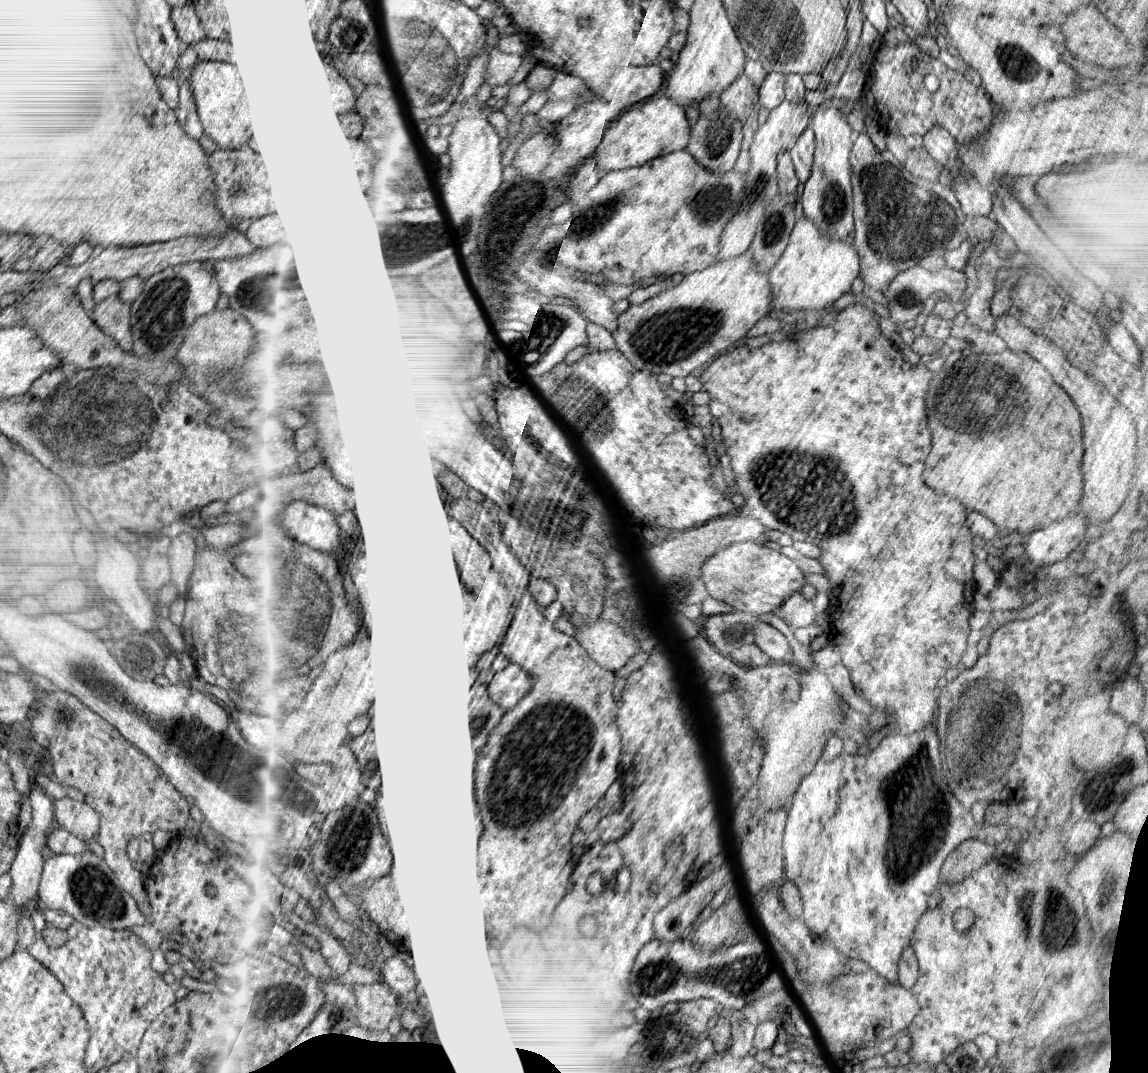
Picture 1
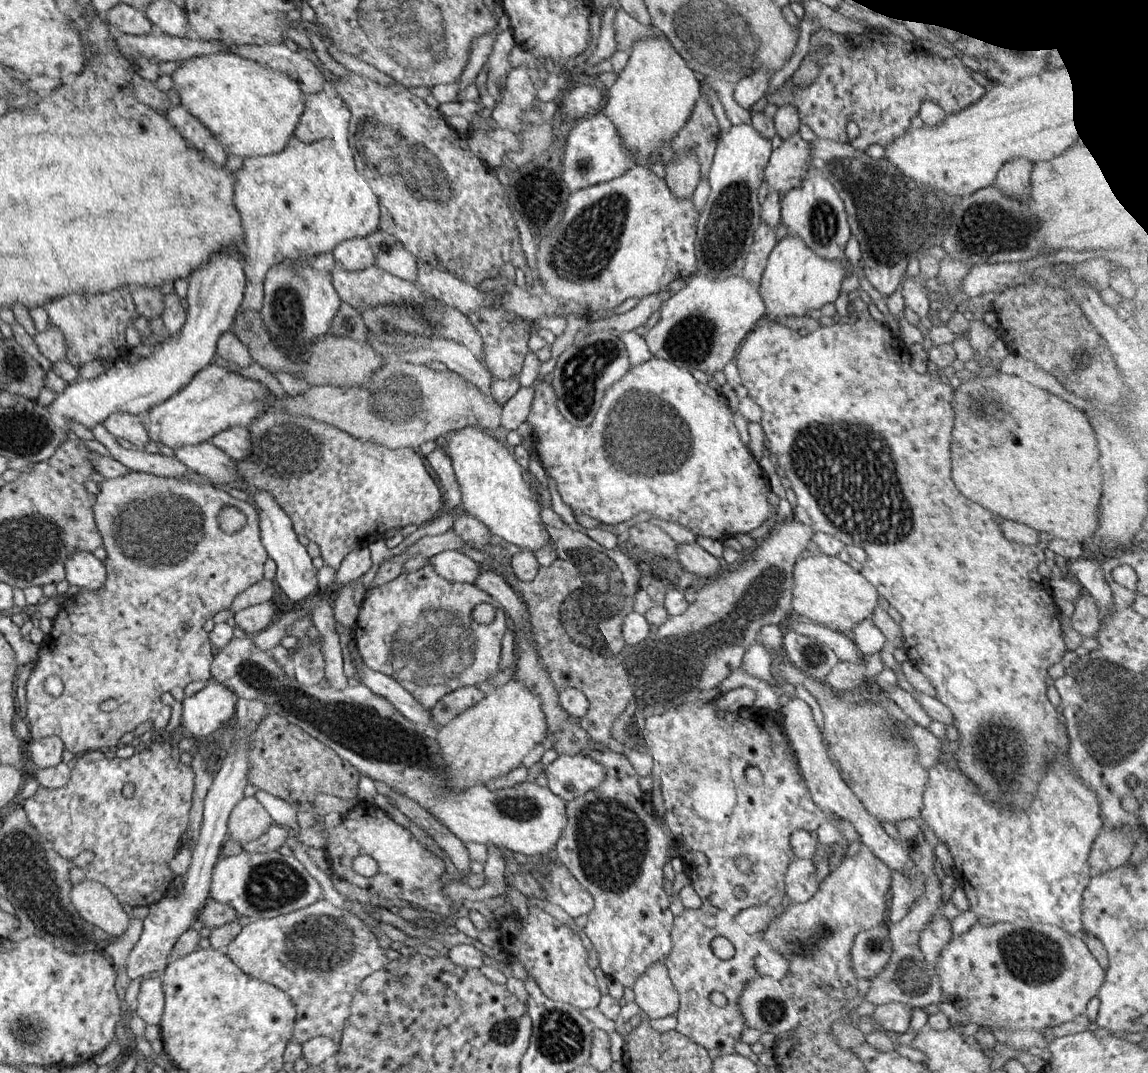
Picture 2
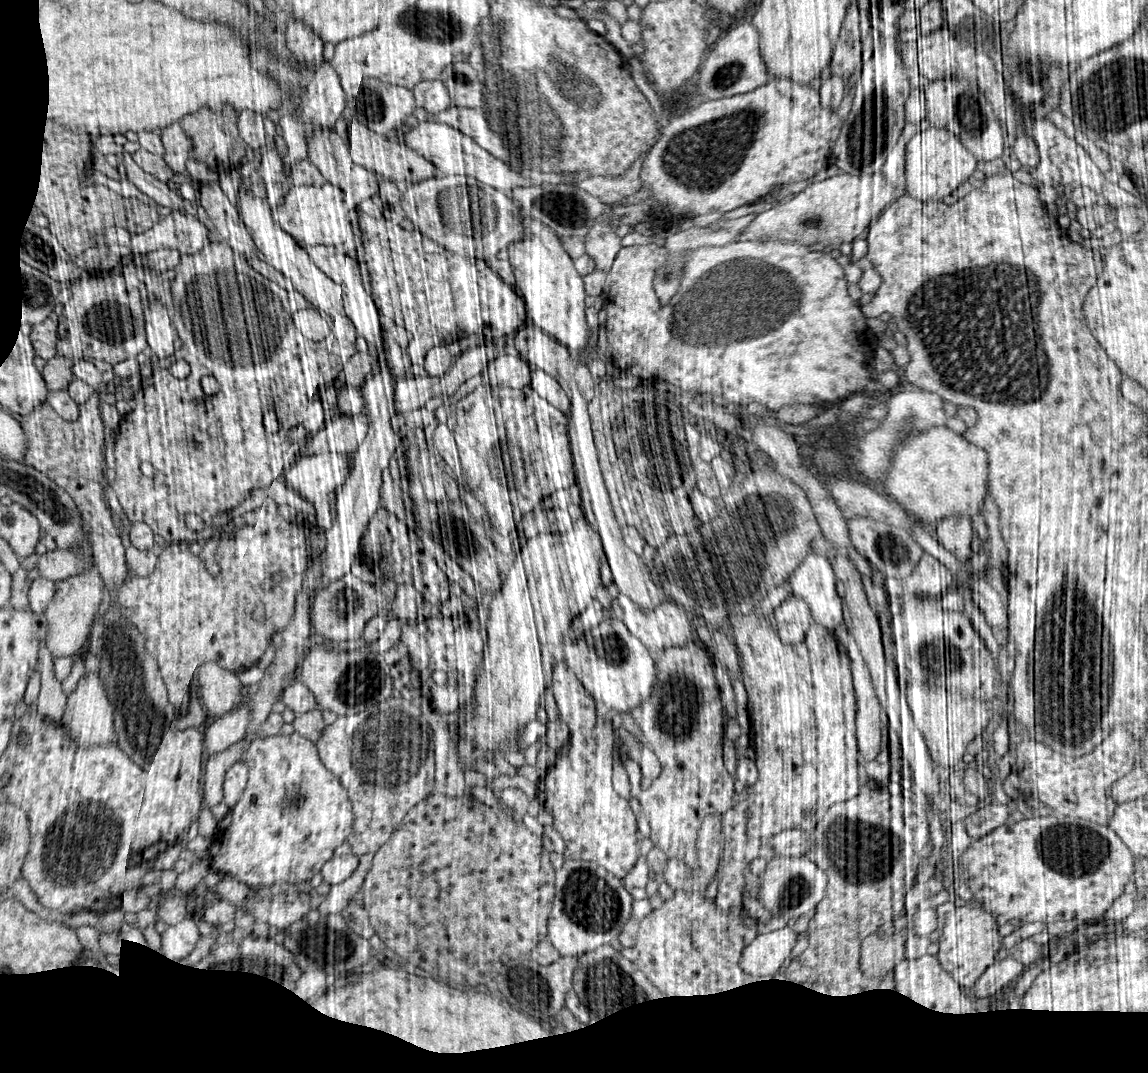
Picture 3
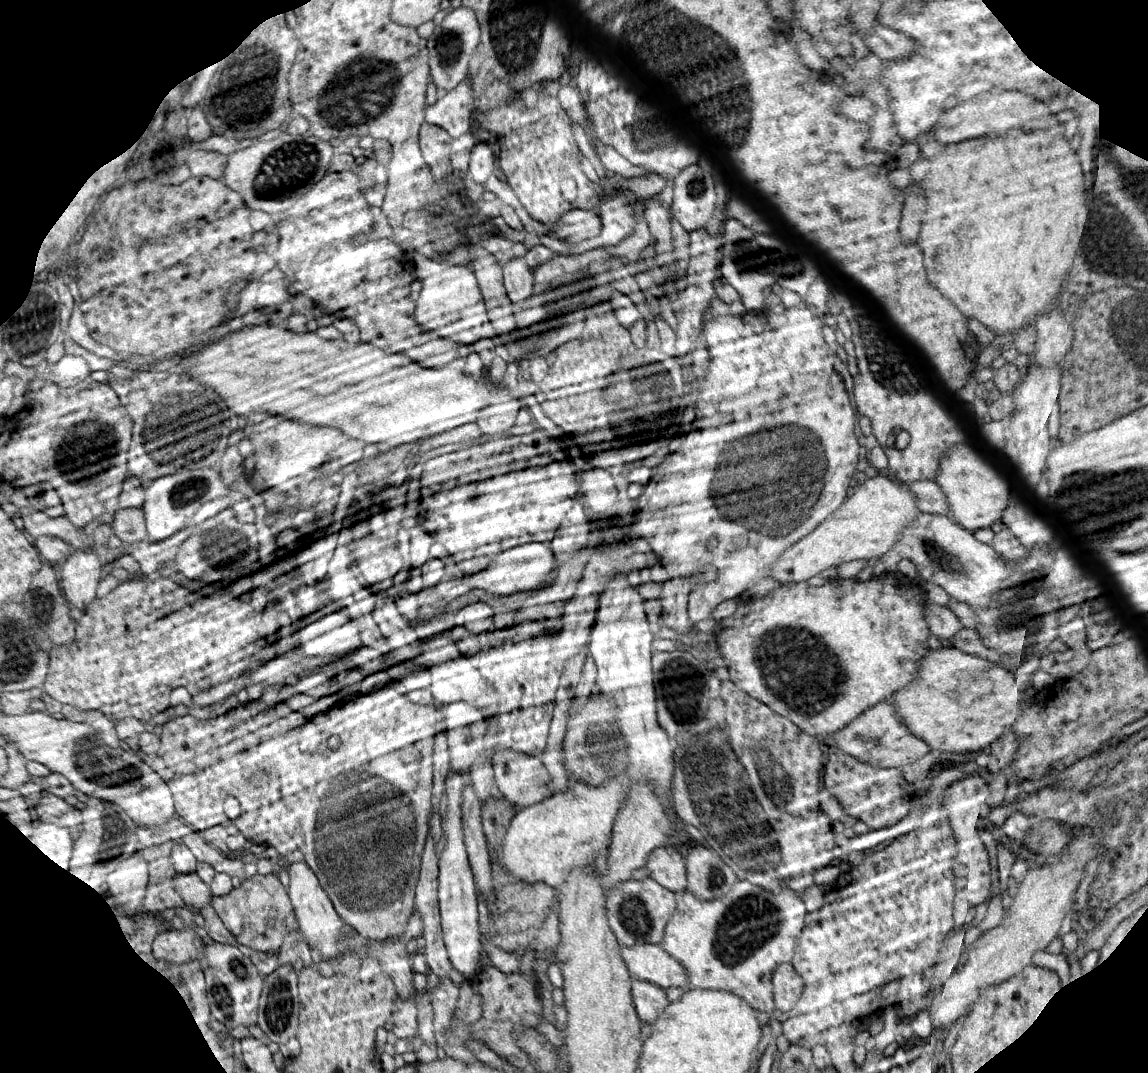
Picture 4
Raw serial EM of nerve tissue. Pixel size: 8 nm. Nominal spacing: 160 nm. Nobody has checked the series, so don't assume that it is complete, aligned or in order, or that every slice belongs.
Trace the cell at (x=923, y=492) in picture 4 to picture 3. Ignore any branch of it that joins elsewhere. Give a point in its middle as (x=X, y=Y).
(x=895, y=165)

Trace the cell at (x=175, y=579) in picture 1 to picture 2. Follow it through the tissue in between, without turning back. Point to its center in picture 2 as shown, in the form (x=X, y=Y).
(x=357, y=564)

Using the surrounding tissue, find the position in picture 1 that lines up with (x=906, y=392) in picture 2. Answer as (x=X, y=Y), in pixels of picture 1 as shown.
(x=888, y=396)

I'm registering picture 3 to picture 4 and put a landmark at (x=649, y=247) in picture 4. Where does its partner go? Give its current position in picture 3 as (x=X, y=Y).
(x=805, y=553)

